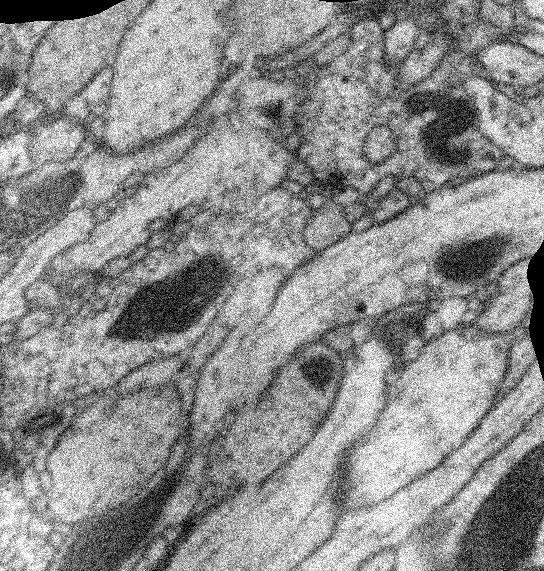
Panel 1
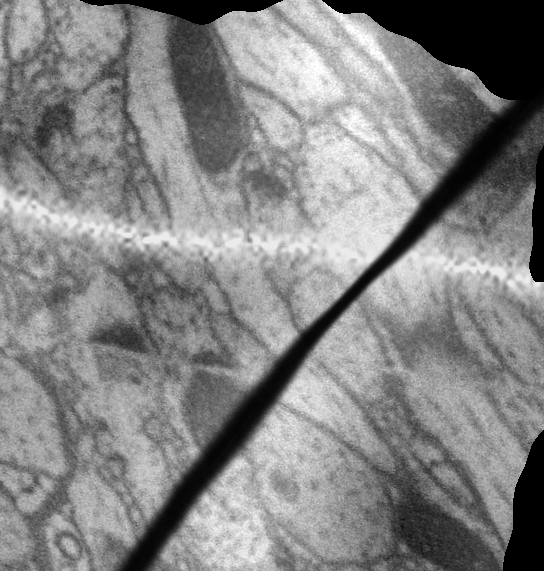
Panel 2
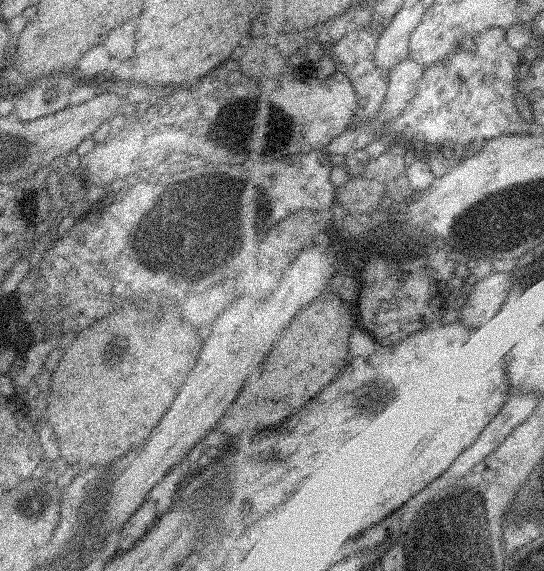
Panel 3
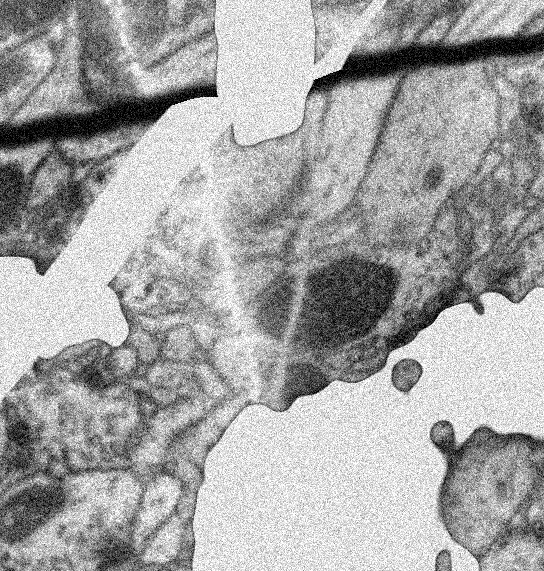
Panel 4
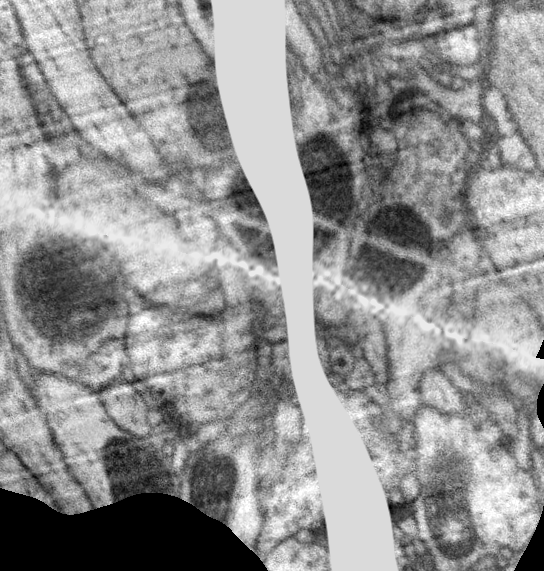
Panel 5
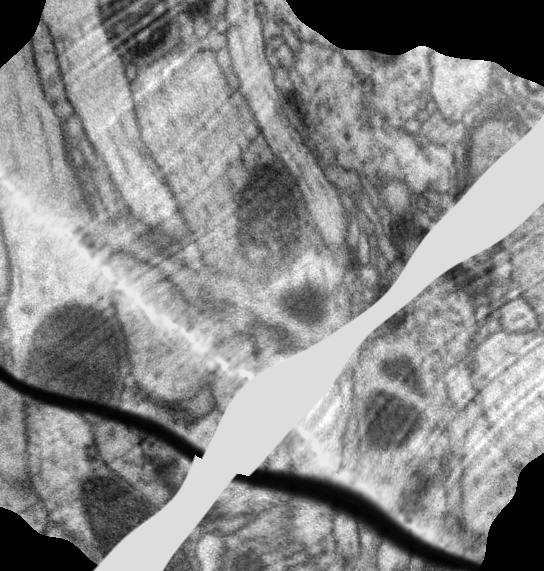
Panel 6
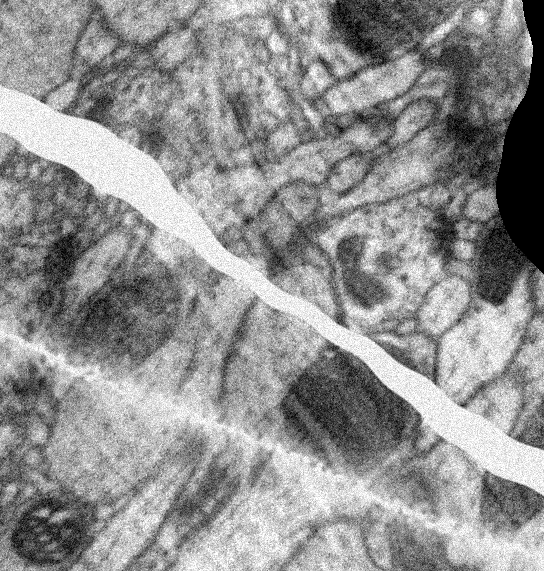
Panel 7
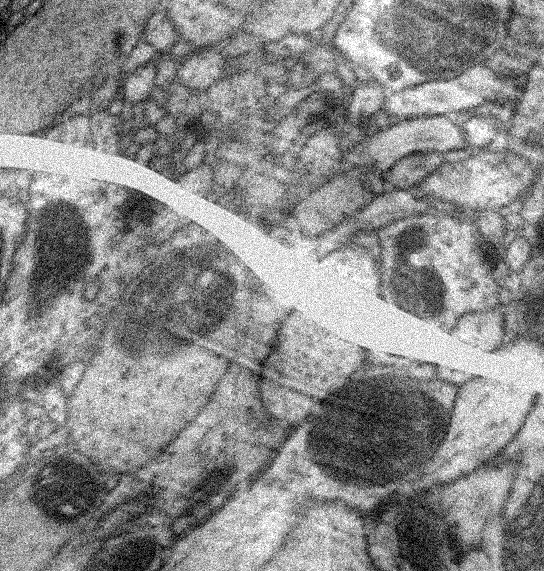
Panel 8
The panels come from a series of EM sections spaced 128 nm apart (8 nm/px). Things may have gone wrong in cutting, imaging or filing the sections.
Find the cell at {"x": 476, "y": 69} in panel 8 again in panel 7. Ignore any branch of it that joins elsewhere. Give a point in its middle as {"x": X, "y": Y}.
{"x": 382, "y": 83}

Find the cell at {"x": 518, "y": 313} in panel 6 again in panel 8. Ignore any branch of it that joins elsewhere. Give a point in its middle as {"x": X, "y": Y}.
{"x": 159, "y": 31}

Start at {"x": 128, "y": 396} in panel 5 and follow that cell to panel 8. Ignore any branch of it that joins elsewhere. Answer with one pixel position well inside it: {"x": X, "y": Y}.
{"x": 480, "y": 335}

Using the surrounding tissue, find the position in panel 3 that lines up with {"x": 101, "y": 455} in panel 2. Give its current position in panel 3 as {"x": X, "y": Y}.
{"x": 149, "y": 118}

